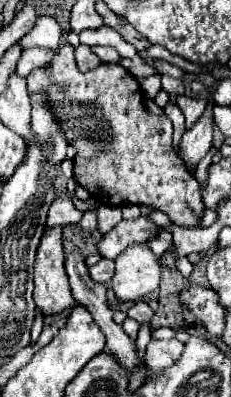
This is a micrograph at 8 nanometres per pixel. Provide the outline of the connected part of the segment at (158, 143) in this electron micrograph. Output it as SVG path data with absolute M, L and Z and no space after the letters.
M65 43L53 55L51 65L37 67L27 77L29 95L35 91L47 91L51 95L51 103L55 103L55 119L59 119L59 127L67 131L67 143L75 147L77 155L73 159L73 177L75 181L87 189L95 197L107 197L109 205L153 205L155 209L167 213L175 225L193 227L203 215L203 199L199 183L189 175L183 159L175 155L171 147L173 125L169 117L153 115L145 109L143 91L133 75L121 65L99 65L93 71L79 71L73 47Z

